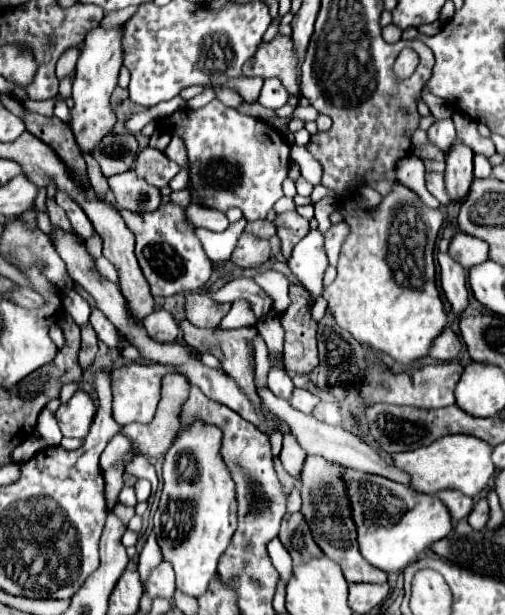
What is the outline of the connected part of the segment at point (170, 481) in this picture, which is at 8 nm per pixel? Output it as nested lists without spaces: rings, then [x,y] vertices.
[[[194,419],[188,427],[182,427],[172,447],[166,451],[162,465],[164,489],[154,515],[154,533],[164,559],[170,561],[176,571],[176,587],[190,597],[200,597],[208,589],[210,579],[216,575],[218,559],[236,531],[236,489],[226,463],[220,459],[220,441],[222,431],[218,427]]]

